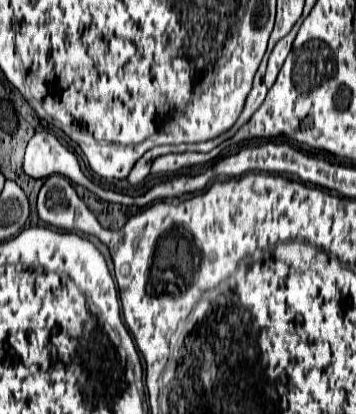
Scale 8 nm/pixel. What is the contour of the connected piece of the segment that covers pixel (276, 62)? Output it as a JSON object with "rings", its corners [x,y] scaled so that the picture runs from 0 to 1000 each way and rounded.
{"rings":[[[834,56],[834,60],[823,65],[823,75],[817,75],[812,85],[801,85],[801,89],[772,109],[772,118],[761,123],[756,152],[750,152],[750,176],[744,176],[744,205],[750,205],[750,210],[761,210],[761,205],[772,200],[778,176],[784,176],[784,167],[789,167],[806,128],[817,123],[817,104],[823,104],[823,94],[829,94],[829,85],[834,85],[840,60],[846,60],[846,56]]]}

